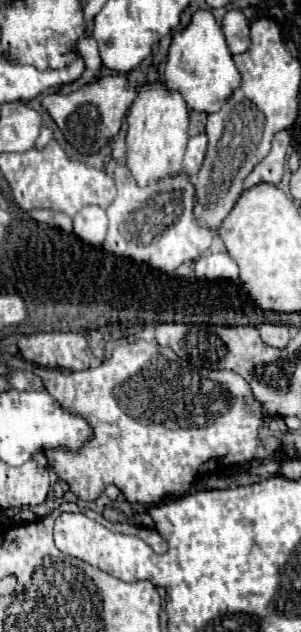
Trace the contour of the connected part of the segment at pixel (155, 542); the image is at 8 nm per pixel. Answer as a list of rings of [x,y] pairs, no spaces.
[[[85,508],[83,512],[85,512],[87,516],[91,516],[91,518],[97,518],[103,526],[107,526],[107,528],[111,528],[111,530],[121,530],[121,532],[125,532],[125,534],[133,534],[133,536],[143,538],[153,550],[167,550],[165,538],[163,538],[159,532],[155,532],[153,528],[149,530],[149,528],[143,528],[143,526],[131,526],[131,524],[111,524],[111,522],[107,522],[101,514],[97,514],[97,512],[89,510],[89,508]]]

